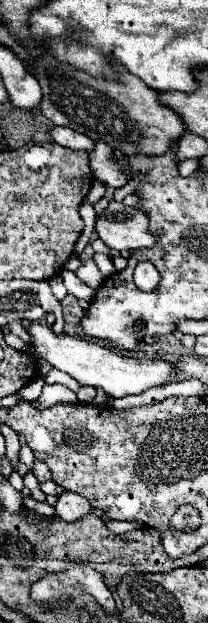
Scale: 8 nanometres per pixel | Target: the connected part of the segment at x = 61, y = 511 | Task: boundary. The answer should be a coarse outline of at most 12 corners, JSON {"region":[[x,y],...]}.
{"region":[[64,492],[54,506],[64,522],[78,522],[92,512],[76,492]]}

